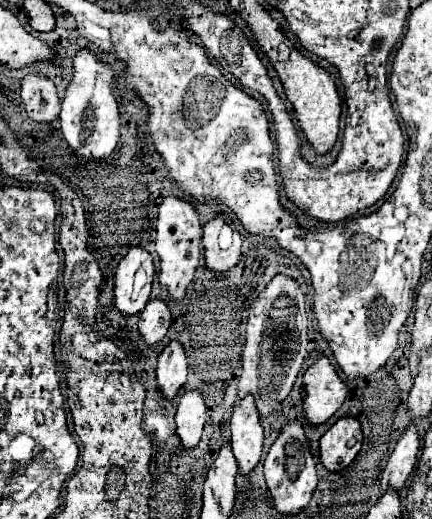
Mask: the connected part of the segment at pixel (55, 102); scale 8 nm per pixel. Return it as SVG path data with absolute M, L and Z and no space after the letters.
M29 73L21 81L21 99L33 121L49 123L59 117L59 97L55 83L39 73Z

